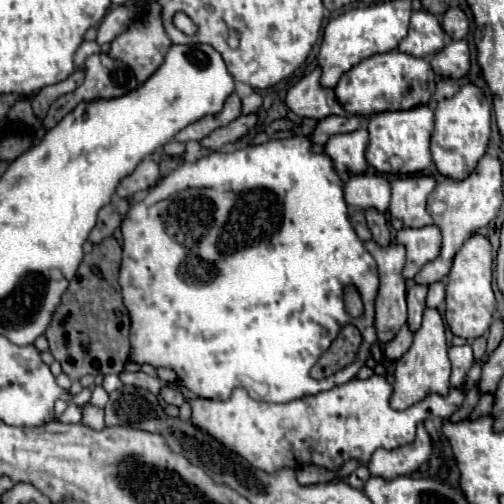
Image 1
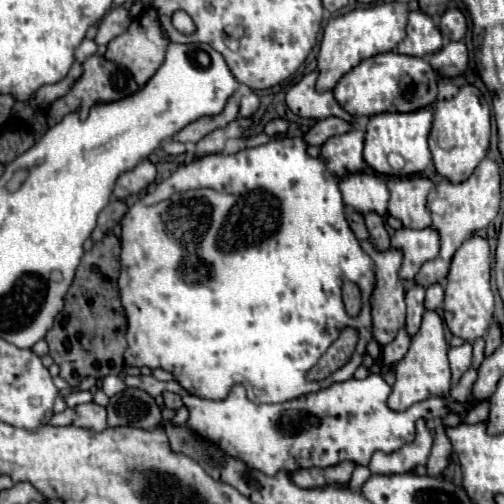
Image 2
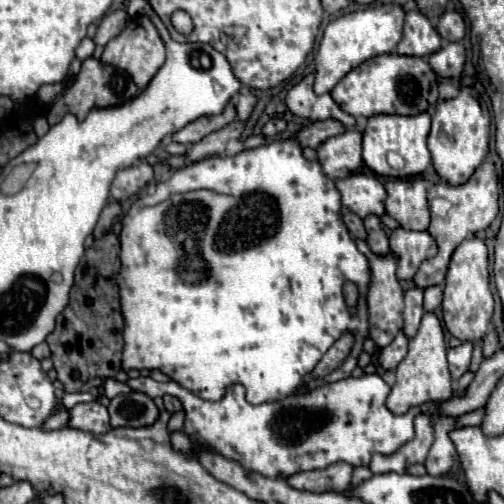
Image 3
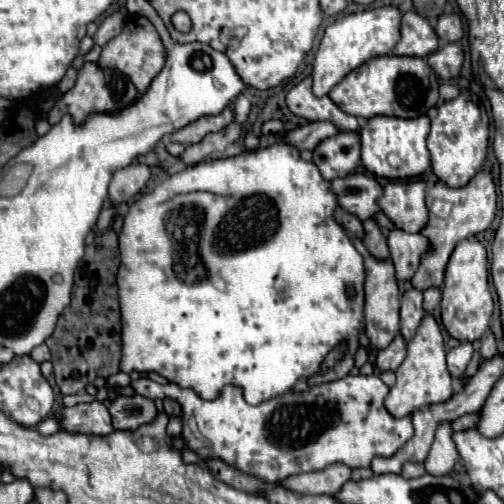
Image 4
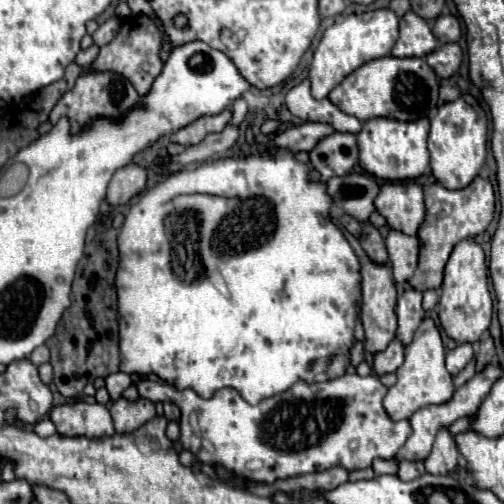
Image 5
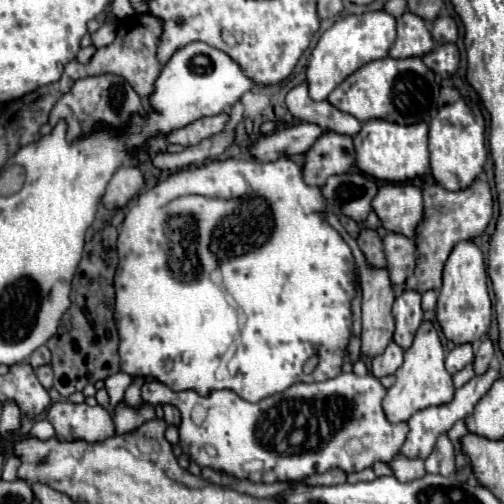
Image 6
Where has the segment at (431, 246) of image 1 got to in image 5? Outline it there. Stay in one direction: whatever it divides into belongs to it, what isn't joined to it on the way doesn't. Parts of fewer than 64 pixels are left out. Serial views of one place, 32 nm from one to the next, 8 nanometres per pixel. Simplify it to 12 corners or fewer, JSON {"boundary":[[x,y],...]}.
{"boundary":[[392,230],[386,238],[394,282],[416,270],[420,240]]}

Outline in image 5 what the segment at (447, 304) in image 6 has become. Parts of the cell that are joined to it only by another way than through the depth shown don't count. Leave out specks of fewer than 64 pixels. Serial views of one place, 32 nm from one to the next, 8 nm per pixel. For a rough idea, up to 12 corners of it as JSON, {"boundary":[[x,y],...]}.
{"boundary":[[452,250],[438,318],[458,344],[476,342],[492,320],[484,250]]}

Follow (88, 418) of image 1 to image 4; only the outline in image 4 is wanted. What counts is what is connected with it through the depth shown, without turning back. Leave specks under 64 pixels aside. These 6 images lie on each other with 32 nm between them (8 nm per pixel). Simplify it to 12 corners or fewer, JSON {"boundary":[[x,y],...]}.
{"boundary":[[102,402],[62,406],[54,412],[70,434],[112,434]]}

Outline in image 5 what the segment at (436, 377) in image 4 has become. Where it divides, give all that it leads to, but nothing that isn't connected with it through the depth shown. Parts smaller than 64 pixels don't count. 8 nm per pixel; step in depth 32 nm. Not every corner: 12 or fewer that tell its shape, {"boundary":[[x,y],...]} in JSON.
{"boundary":[[422,320],[384,410],[394,422],[452,398],[434,320]]}

